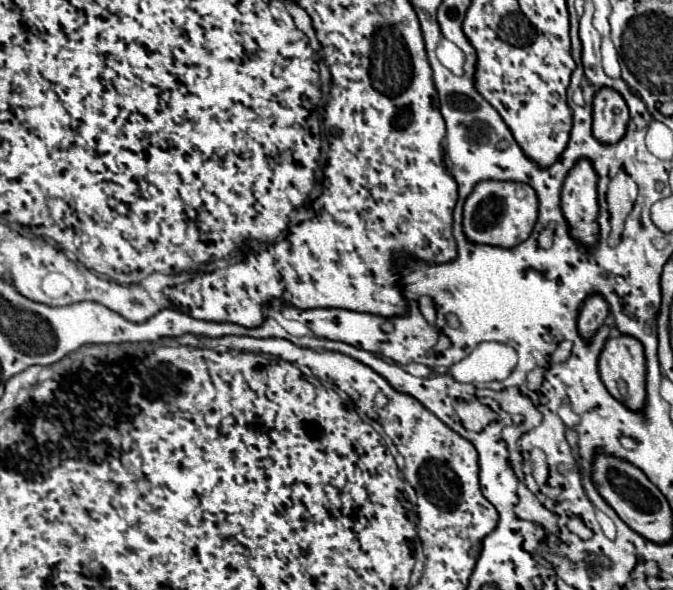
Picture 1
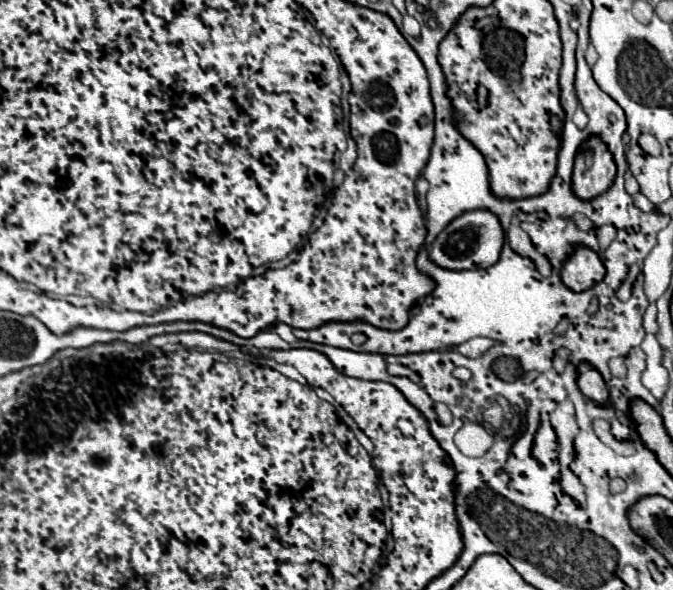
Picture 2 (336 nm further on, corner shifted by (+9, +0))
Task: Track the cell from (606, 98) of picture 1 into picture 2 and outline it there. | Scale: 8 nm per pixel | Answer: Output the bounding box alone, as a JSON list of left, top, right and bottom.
[573,135,617,199]

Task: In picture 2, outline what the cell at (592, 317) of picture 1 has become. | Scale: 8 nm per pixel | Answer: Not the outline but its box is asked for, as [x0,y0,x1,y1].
[577,365,609,405]

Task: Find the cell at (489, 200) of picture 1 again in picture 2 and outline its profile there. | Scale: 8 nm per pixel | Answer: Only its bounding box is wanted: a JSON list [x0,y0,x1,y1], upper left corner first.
[431,209,505,269]

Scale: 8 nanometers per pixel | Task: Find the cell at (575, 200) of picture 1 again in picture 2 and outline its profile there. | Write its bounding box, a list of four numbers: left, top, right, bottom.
[561,245,605,291]

